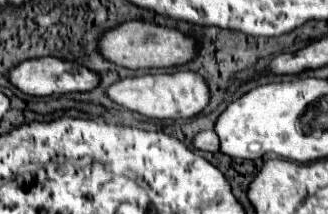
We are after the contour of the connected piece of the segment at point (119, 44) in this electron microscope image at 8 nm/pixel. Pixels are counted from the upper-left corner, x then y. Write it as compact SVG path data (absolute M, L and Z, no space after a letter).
M143 20L137 22L125 22L101 38L101 54L105 58L111 58L111 62L125 66L125 68L167 68L167 66L179 66L195 58L195 42L193 38L183 36L177 30L169 30L163 26L155 26Z

